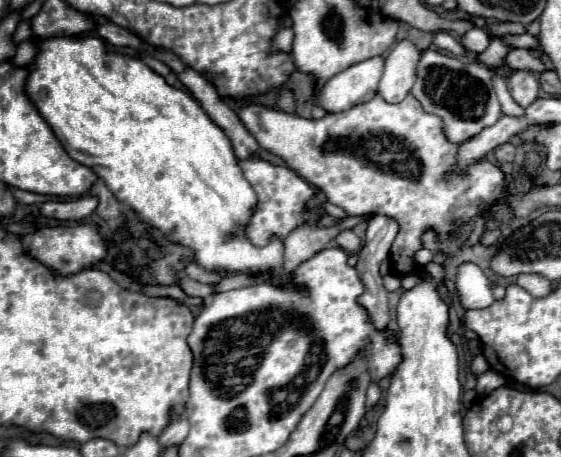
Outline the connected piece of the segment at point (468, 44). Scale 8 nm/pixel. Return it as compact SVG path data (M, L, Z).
M472 27L472 29L466 31L464 37L462 37L462 45L464 45L468 51L472 51L472 53L482 53L482 51L488 47L488 43L490 43L490 39L488 39L486 31L484 31L484 29L478 29L478 27Z

